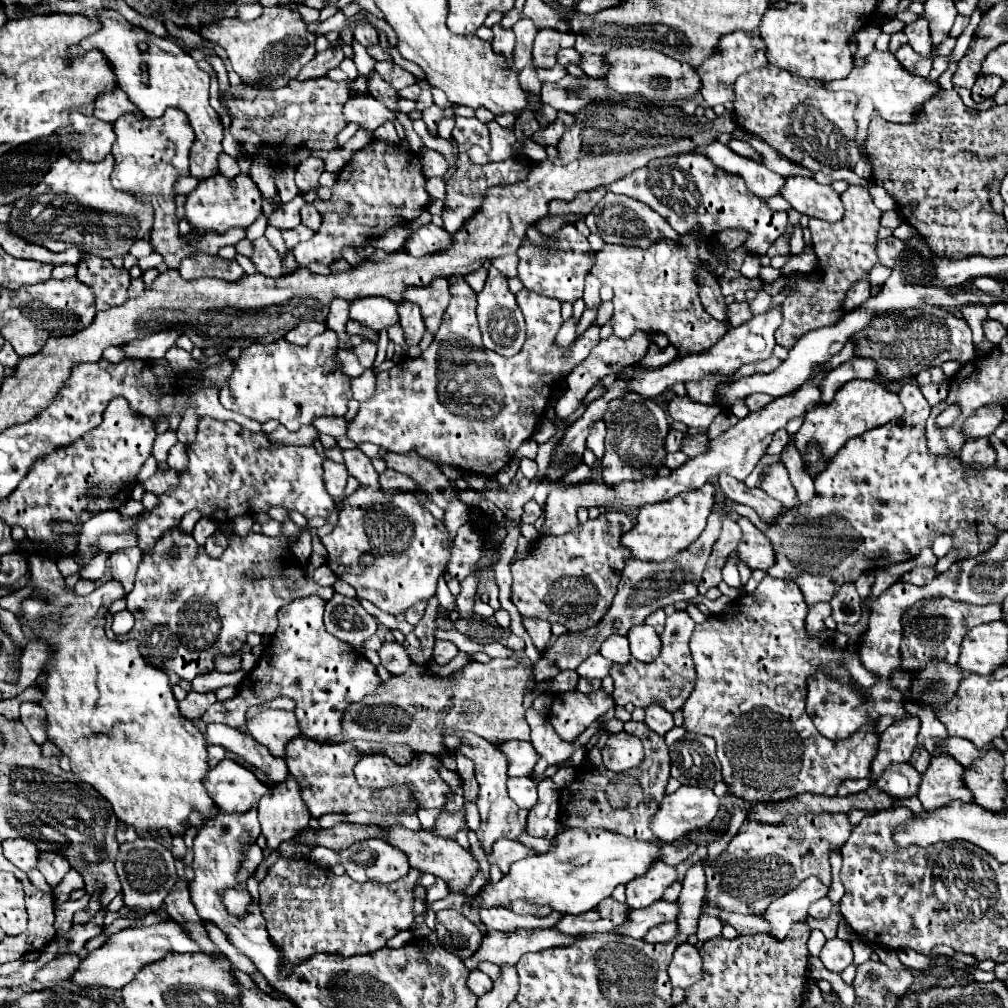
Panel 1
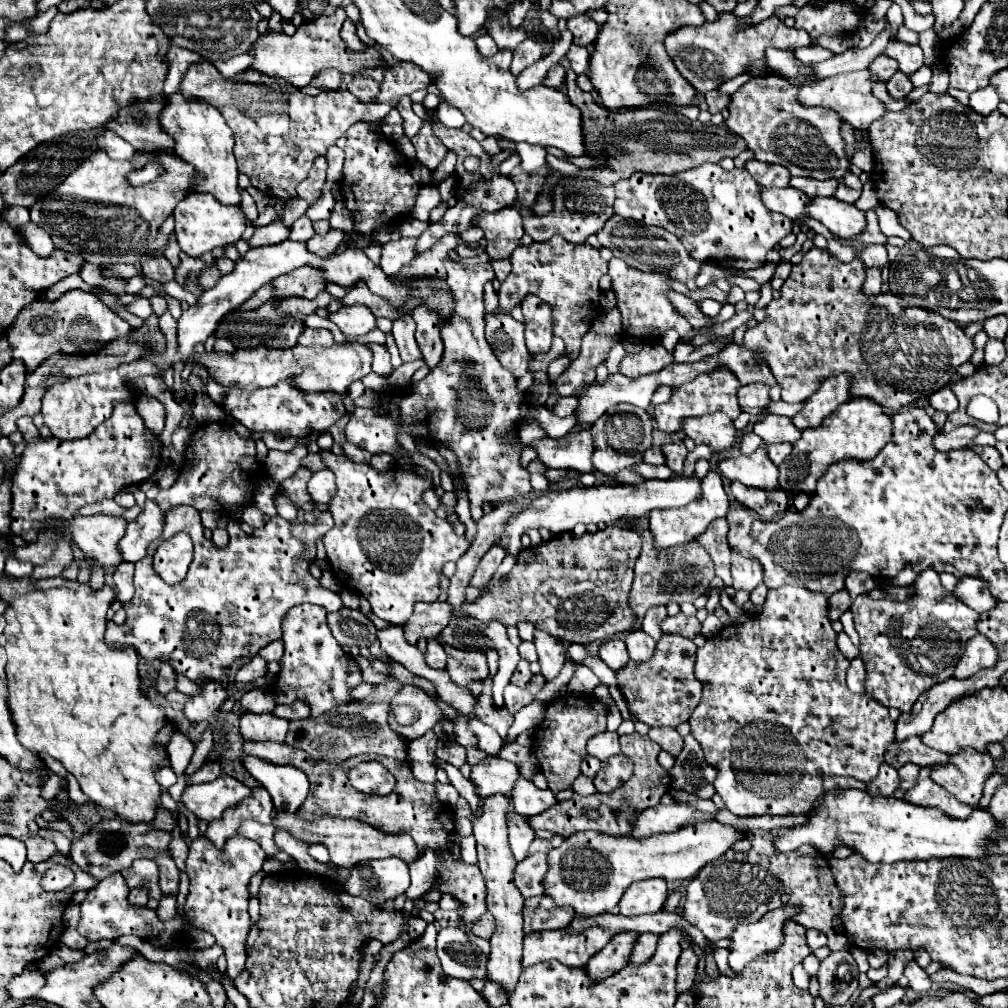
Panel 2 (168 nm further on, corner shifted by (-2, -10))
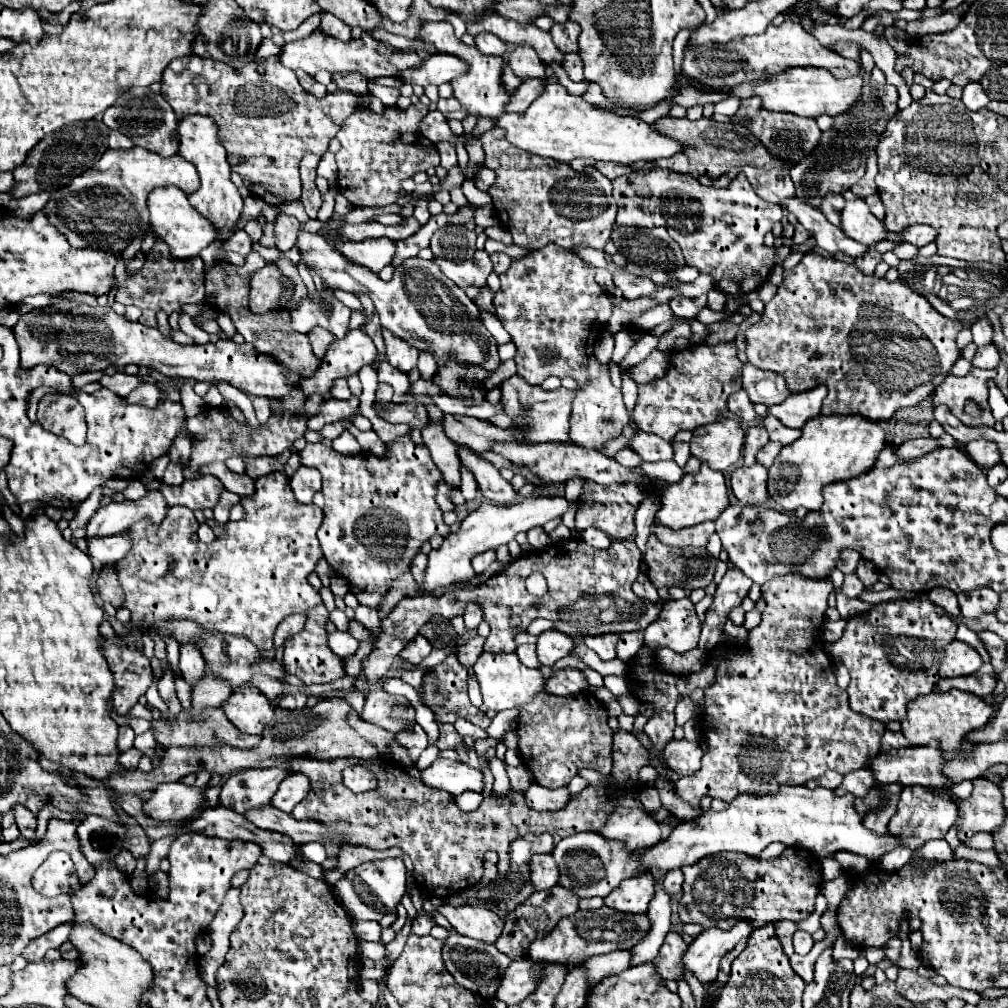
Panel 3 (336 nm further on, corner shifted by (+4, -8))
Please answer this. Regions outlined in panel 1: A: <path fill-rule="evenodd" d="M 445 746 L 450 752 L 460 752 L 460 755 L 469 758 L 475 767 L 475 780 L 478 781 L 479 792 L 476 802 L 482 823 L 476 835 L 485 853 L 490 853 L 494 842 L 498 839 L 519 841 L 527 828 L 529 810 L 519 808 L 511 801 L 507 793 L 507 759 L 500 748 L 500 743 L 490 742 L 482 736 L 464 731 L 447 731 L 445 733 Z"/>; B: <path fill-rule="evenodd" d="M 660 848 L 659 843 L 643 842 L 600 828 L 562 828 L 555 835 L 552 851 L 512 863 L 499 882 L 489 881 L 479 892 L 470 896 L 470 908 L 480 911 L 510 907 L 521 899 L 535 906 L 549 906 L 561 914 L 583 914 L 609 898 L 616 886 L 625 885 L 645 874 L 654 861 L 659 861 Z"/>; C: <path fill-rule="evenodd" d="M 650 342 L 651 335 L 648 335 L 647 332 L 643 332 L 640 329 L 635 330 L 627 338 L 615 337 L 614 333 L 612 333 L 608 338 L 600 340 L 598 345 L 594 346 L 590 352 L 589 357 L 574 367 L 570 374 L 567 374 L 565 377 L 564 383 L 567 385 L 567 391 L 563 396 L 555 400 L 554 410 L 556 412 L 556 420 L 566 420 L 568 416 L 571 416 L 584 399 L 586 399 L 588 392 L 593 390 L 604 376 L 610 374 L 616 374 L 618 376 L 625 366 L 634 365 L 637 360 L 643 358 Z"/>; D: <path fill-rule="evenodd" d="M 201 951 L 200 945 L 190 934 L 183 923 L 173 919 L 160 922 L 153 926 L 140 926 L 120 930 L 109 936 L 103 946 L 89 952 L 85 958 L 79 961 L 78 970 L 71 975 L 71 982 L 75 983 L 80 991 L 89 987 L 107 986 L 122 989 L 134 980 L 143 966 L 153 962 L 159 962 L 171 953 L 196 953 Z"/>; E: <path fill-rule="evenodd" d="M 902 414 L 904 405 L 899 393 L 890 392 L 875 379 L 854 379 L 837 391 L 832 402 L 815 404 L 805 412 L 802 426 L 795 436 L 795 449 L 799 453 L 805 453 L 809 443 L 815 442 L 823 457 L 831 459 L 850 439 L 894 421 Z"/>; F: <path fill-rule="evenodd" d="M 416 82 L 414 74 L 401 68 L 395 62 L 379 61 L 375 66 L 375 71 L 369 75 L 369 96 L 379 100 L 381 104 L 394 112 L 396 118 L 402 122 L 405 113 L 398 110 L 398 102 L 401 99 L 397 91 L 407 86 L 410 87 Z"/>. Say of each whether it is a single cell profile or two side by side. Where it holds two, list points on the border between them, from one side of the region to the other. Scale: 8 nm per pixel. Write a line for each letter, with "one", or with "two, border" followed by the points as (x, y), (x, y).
A: one
B: one
C: one
D: one
E: one
F: two, border (375, 70), (385, 81), (396, 91)

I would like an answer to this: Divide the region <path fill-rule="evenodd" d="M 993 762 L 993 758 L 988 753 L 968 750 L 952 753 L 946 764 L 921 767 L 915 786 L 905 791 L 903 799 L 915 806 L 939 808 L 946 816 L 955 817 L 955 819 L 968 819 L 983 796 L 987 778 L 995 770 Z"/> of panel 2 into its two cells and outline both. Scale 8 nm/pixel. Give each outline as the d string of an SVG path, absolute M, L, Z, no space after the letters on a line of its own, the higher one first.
M968 750L952 753L946 764L934 764L930 777L960 803L976 807L983 796L987 778L993 774L993 758L988 753Z
M929 766L920 768L915 786L905 791L903 799L915 806L939 808L946 816L955 817L955 819L968 819L974 808L960 803L960 800L945 791L945 788L936 784L930 777L930 771Z

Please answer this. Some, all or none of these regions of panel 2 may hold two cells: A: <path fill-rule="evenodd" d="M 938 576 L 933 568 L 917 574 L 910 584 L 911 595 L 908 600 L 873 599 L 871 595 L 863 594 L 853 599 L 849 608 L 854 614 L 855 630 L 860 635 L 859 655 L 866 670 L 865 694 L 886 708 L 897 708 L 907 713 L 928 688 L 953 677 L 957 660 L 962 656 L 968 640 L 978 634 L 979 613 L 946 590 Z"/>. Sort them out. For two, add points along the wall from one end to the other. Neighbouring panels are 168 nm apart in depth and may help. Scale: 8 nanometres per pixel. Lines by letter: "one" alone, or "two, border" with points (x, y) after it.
A: one

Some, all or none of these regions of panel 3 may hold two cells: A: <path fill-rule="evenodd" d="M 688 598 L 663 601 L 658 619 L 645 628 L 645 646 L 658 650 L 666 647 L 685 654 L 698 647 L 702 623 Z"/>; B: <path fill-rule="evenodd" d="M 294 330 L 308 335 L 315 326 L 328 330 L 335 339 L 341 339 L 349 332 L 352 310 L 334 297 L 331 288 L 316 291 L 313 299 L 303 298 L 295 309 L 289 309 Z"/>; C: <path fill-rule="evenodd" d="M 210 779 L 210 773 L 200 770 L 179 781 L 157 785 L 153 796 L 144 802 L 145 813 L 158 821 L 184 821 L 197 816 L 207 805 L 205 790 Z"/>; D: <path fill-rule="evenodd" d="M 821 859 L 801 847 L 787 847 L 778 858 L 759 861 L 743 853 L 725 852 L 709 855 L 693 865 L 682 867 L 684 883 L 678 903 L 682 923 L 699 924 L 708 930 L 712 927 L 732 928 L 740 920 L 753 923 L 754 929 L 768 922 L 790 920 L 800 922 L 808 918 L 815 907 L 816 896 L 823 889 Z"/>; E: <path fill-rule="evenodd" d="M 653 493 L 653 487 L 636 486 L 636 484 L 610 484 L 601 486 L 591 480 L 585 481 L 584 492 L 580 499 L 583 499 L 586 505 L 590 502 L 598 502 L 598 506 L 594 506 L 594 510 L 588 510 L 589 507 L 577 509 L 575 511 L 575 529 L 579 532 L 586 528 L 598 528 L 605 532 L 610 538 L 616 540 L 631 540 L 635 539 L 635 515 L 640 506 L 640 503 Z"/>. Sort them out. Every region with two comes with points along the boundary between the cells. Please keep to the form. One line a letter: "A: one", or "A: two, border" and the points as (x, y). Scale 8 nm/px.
A: one
B: one
C: two, border (178, 781), (192, 785), (206, 787)
D: one
E: one

